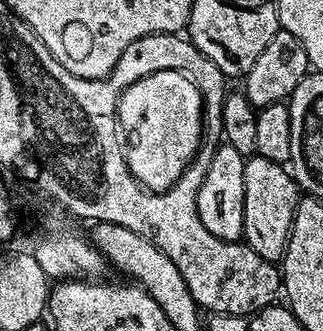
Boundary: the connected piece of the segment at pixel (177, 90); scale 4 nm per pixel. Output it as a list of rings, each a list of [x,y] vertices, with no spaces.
[[[177,70],[154,72],[124,89],[116,103],[128,170],[151,192],[165,192],[181,177],[202,146],[204,119],[197,83]]]

